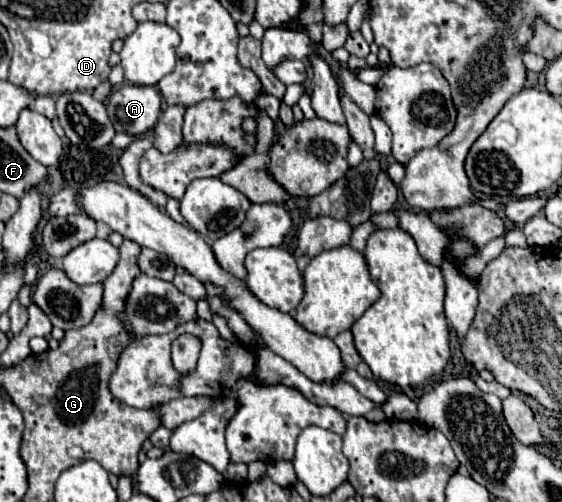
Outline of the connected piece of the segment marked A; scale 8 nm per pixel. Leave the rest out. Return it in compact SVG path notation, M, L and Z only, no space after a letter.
M125 84L107 98L107 112L115 132L143 136L157 124L161 114L161 94L153 86Z

